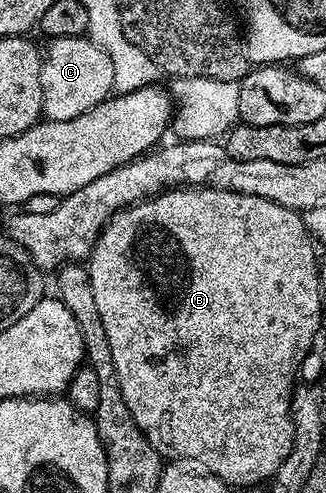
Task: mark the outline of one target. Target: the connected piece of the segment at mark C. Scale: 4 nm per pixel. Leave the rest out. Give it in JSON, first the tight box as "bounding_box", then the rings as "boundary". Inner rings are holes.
{"bounding_box":[40,37,114,121],"boundary":[[[62,37],[51,40],[42,55],[40,80],[44,90],[45,120],[70,121],[70,117],[78,117],[86,113],[86,109],[94,109],[114,91],[114,61],[110,61],[99,43],[93,43],[87,37],[75,39]]]}

